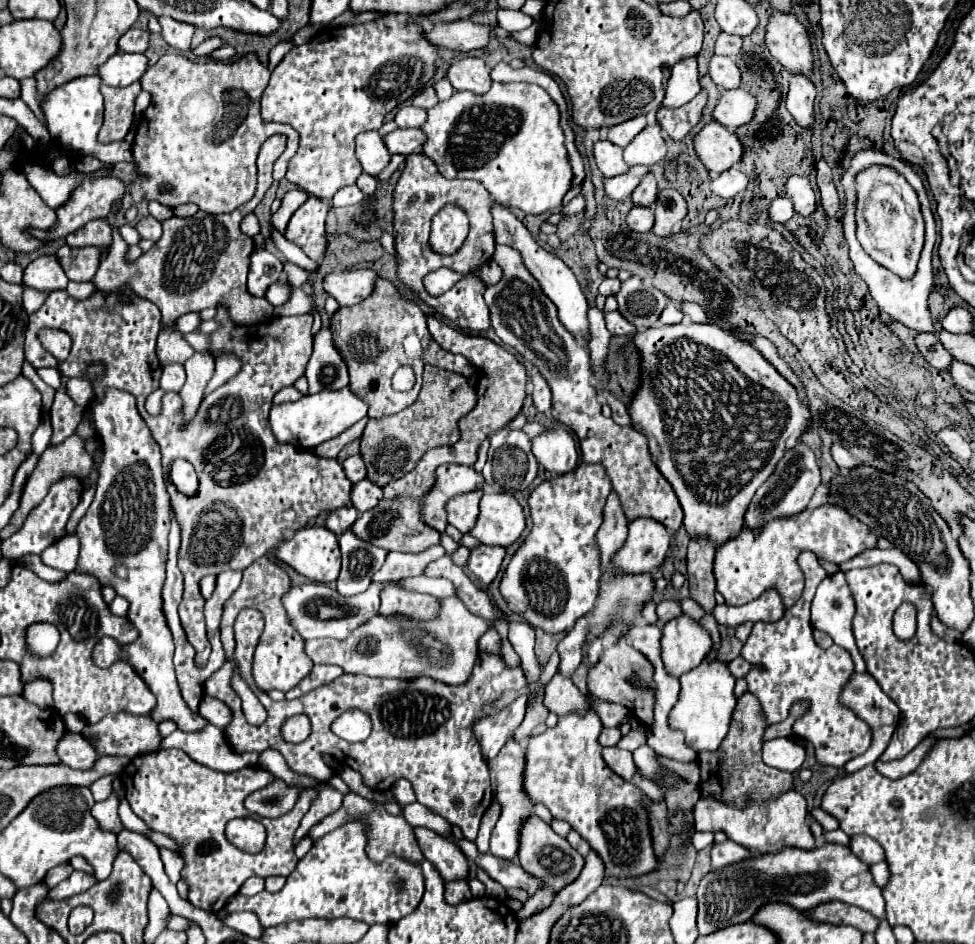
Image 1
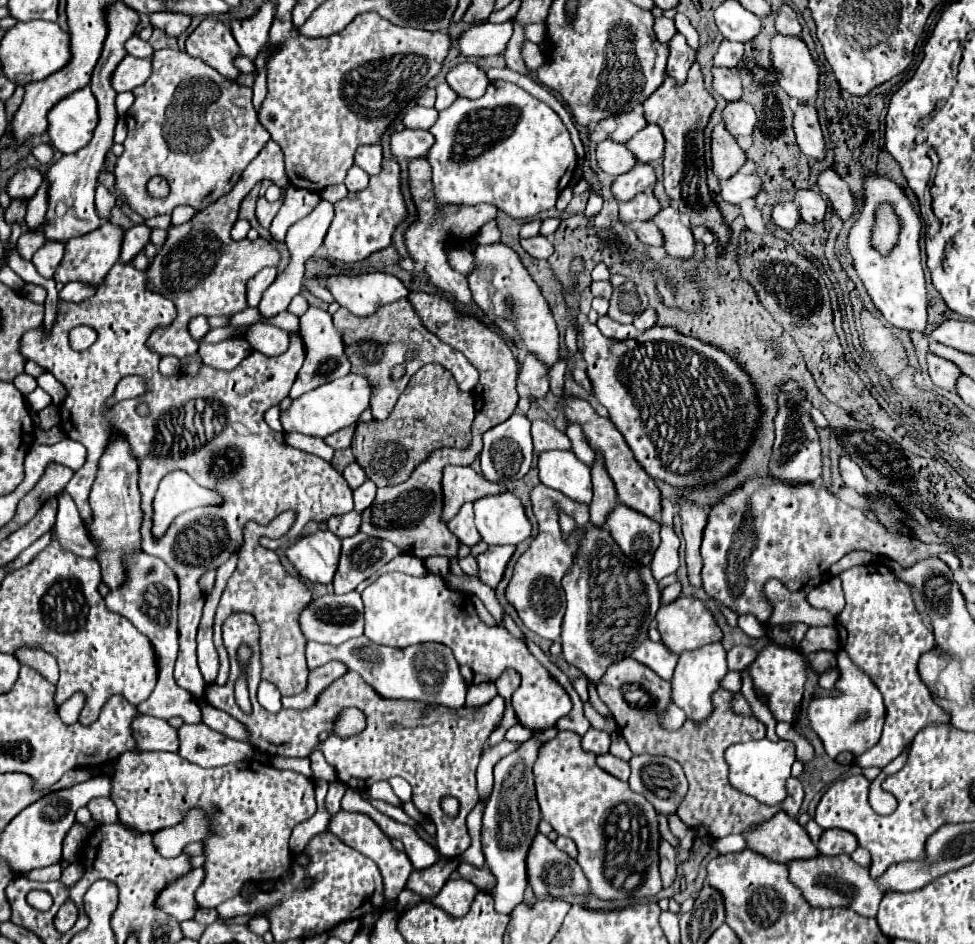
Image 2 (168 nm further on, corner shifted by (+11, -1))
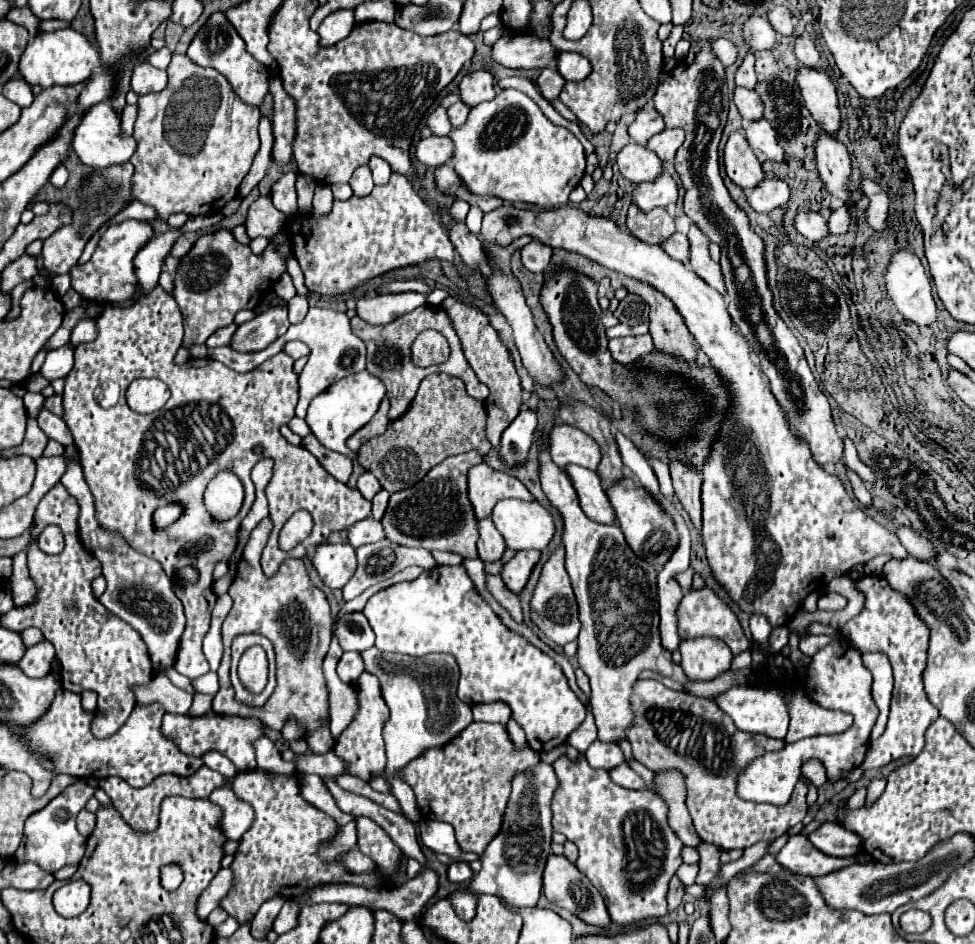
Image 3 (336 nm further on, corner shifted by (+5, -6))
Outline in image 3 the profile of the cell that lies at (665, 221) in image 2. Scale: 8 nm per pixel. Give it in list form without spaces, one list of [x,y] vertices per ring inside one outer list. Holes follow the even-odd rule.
[[[692,224],[690,226],[690,232],[688,232],[688,238],[690,238],[690,268],[708,284],[712,286],[714,290],[718,290],[720,294],[726,294],[726,286],[724,286],[724,276],[722,276],[722,268],[718,262],[714,262],[710,258],[710,240],[704,236],[704,232]]]

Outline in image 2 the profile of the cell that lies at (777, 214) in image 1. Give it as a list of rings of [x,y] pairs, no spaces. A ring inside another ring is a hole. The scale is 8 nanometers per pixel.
[[[786,201],[786,203],[778,203],[774,209],[772,209],[772,221],[786,229],[786,231],[792,231],[794,225],[798,223],[798,205],[796,201]]]

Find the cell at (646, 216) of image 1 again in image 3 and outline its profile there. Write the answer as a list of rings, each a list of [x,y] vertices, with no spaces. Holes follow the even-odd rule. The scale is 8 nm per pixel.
[[[676,232],[674,238],[668,238],[666,242],[662,242],[662,248],[666,250],[666,254],[670,254],[670,258],[674,258],[682,264],[688,264],[688,260],[690,260],[690,242],[688,242],[686,234]]]

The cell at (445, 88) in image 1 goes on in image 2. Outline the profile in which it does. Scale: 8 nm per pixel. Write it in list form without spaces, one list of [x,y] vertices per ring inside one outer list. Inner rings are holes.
[[[440,83],[440,85],[436,87],[436,109],[438,109],[438,111],[440,111],[440,109],[446,109],[456,97],[458,97],[458,95],[456,95],[446,83]]]

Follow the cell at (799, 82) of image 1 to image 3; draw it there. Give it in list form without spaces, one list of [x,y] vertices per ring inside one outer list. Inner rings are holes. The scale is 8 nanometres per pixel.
[[[822,132],[816,144],[816,160],[818,160],[820,178],[826,190],[842,204],[850,204],[852,158],[846,146],[840,140]]]

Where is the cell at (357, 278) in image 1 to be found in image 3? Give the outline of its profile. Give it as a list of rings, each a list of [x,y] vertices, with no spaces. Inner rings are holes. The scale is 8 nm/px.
[[[416,292],[364,296],[358,300],[358,316],[368,324],[388,324],[422,304],[426,304],[426,296]]]

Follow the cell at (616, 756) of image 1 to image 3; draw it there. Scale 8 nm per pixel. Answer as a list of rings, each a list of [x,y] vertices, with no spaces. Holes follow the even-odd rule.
[[[624,762],[622,766],[610,770],[610,778],[622,786],[622,788],[628,788],[628,790],[642,790],[644,788],[644,780]]]

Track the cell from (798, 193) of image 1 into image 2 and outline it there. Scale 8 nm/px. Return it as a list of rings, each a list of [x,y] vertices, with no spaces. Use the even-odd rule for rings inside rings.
[[[798,189],[796,199],[800,203],[800,219],[806,223],[820,223],[826,213],[826,201],[822,195],[810,189]]]

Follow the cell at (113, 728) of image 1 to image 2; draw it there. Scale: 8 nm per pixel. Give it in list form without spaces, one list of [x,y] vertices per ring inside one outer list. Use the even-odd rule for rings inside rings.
[[[136,715],[132,721],[132,735],[140,751],[178,751],[176,729],[164,719]]]

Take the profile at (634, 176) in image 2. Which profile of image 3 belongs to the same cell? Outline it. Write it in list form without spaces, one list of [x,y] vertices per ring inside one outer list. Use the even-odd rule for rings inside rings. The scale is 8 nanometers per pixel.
[[[668,172],[662,174],[658,182],[642,182],[634,190],[634,204],[644,212],[650,212],[652,208],[658,206],[660,208],[674,206],[676,200],[678,200],[678,184]]]

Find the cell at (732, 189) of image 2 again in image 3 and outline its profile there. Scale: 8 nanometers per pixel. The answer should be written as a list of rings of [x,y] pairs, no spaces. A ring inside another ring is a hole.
[[[764,180],[754,192],[748,194],[748,202],[756,212],[772,212],[776,208],[786,206],[790,200],[790,186],[784,180]]]

